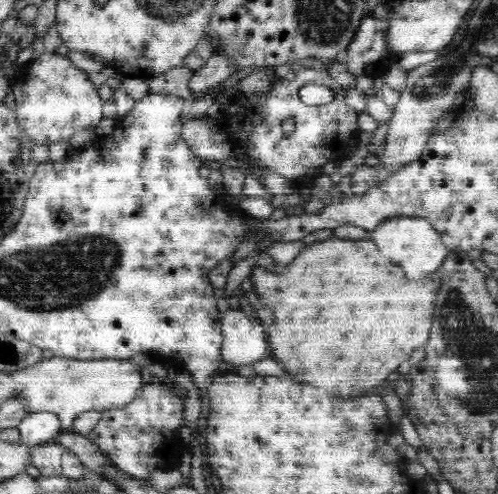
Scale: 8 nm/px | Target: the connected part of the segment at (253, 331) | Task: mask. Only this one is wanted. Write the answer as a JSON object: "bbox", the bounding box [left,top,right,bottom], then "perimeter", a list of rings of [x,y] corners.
{"bbox":[222,310,268,371],"perimeter":[[[229,310],[222,316],[222,370],[233,371],[237,366],[252,366],[257,360],[263,360],[268,354],[265,344],[265,332],[261,322],[255,314],[253,317],[246,315],[243,310]]]}

